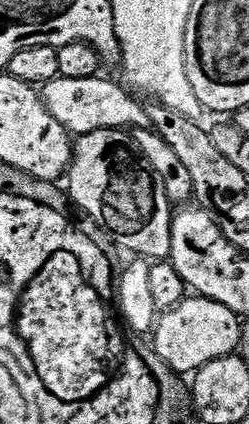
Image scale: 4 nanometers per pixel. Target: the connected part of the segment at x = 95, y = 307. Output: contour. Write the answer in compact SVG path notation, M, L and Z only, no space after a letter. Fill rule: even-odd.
M69 252L54 254L48 262L39 267L38 274L28 281L22 291L21 301L17 306L17 334L31 354L33 364L37 368L37 376L41 376L45 388L49 388L56 403L85 402L92 397L90 386L96 386L98 390L101 388L103 382L100 380L100 374L103 374L107 363L103 354L107 354L107 342L111 338L111 330L109 325L107 326L107 305L104 298L85 280L77 256Z

